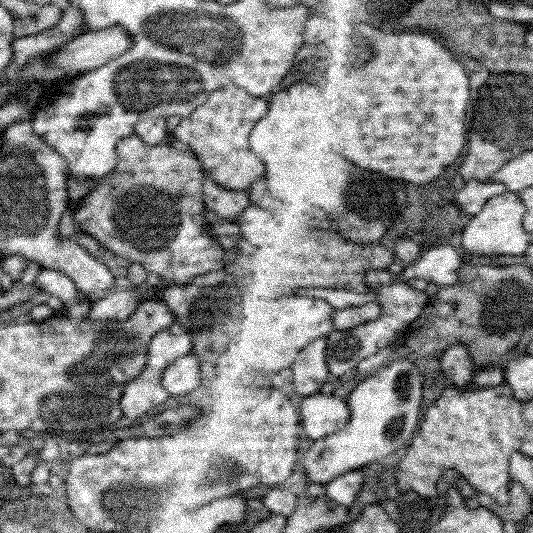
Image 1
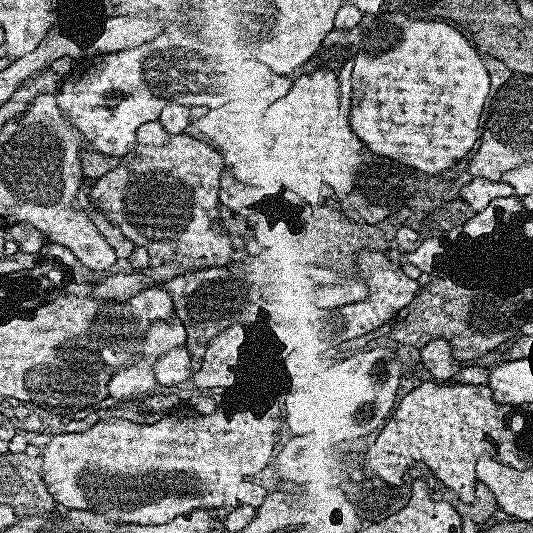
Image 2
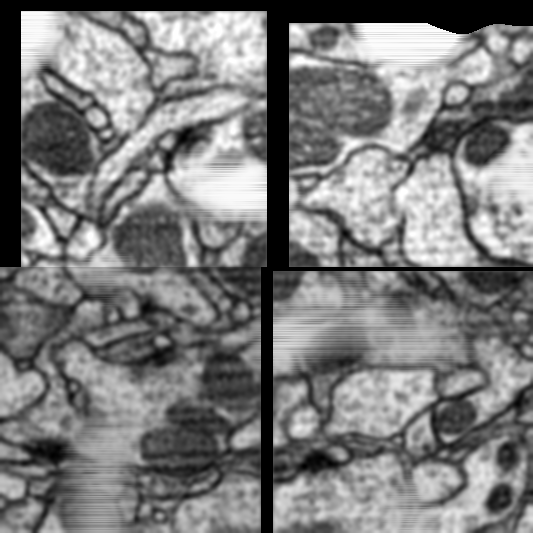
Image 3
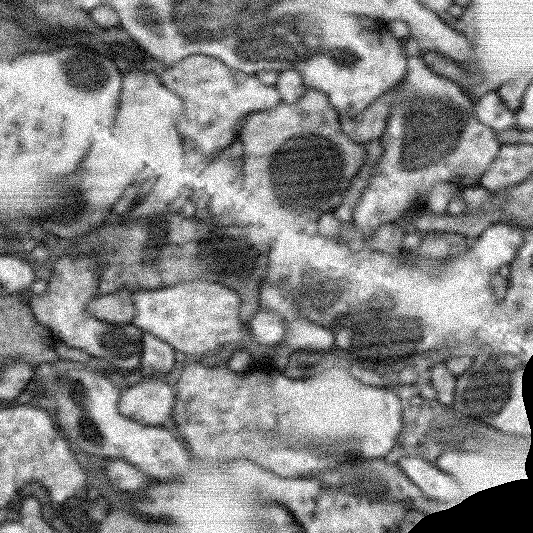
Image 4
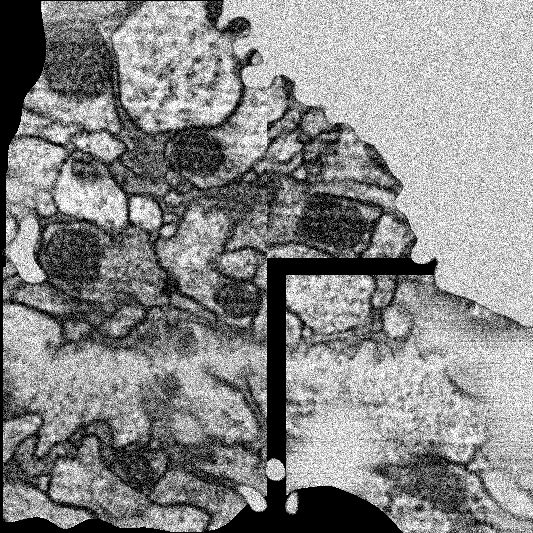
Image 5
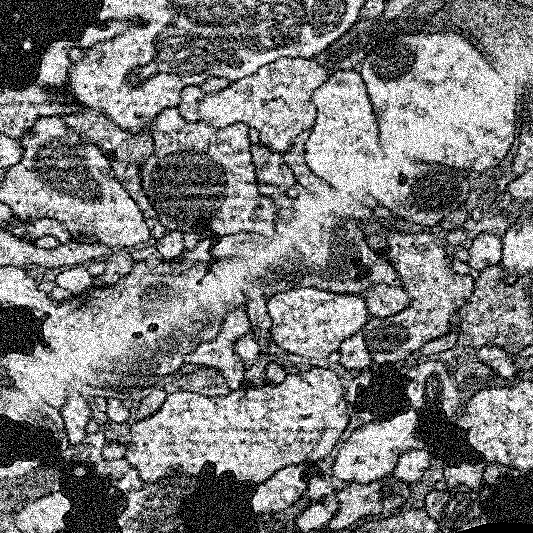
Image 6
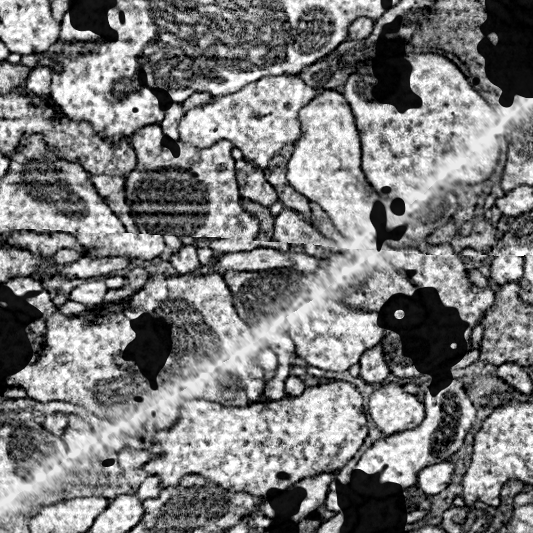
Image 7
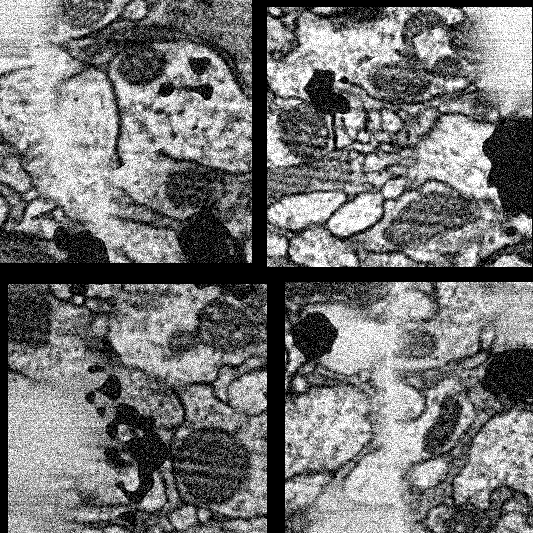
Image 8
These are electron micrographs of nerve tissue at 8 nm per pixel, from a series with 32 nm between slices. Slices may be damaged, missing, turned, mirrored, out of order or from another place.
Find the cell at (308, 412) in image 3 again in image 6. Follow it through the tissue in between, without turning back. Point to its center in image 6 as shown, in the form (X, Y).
(247, 348)

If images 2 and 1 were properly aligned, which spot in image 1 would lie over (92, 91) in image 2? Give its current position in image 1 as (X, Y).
(64, 115)

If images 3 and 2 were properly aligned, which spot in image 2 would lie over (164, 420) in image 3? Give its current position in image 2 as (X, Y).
(48, 356)

